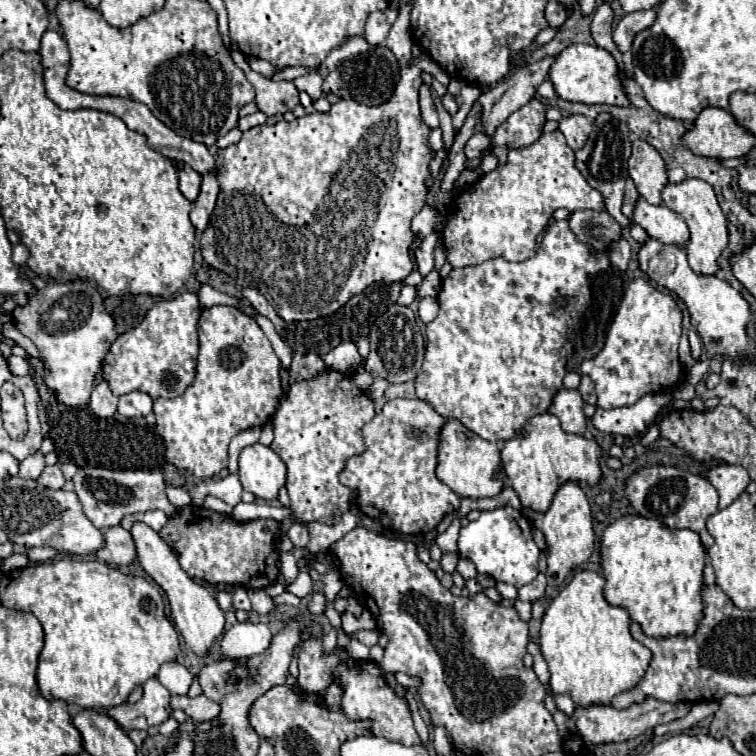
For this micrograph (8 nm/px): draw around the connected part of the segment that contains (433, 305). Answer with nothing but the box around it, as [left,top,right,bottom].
[419,297,439,323]

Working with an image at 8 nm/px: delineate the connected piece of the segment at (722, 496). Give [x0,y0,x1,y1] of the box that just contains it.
[709,465,749,509]

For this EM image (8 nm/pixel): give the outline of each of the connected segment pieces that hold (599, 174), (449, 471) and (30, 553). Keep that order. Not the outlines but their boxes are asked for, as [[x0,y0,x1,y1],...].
[[575,113,633,227],[437,419,505,499],[27,547,57,563]]

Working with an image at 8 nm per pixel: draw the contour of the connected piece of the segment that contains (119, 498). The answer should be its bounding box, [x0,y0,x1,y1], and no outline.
[73,467,177,529]

